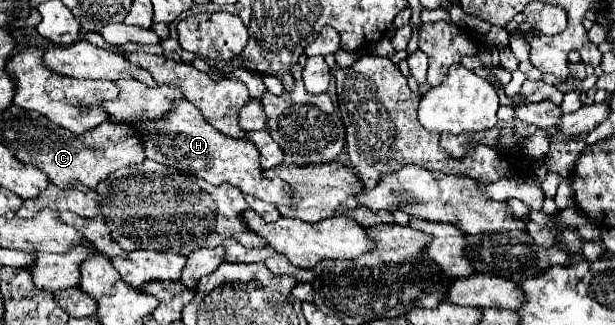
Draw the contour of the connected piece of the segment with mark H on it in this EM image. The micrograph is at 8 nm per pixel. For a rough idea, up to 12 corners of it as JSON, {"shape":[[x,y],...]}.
{"shape":[[187,100],[135,118],[149,160],[235,184],[275,206],[289,186],[261,174],[245,138],[219,134]]}

